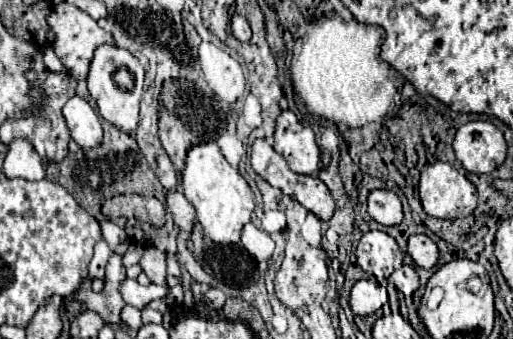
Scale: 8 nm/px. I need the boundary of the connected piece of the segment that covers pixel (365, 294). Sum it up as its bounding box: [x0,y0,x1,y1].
[350,279,388,315]

